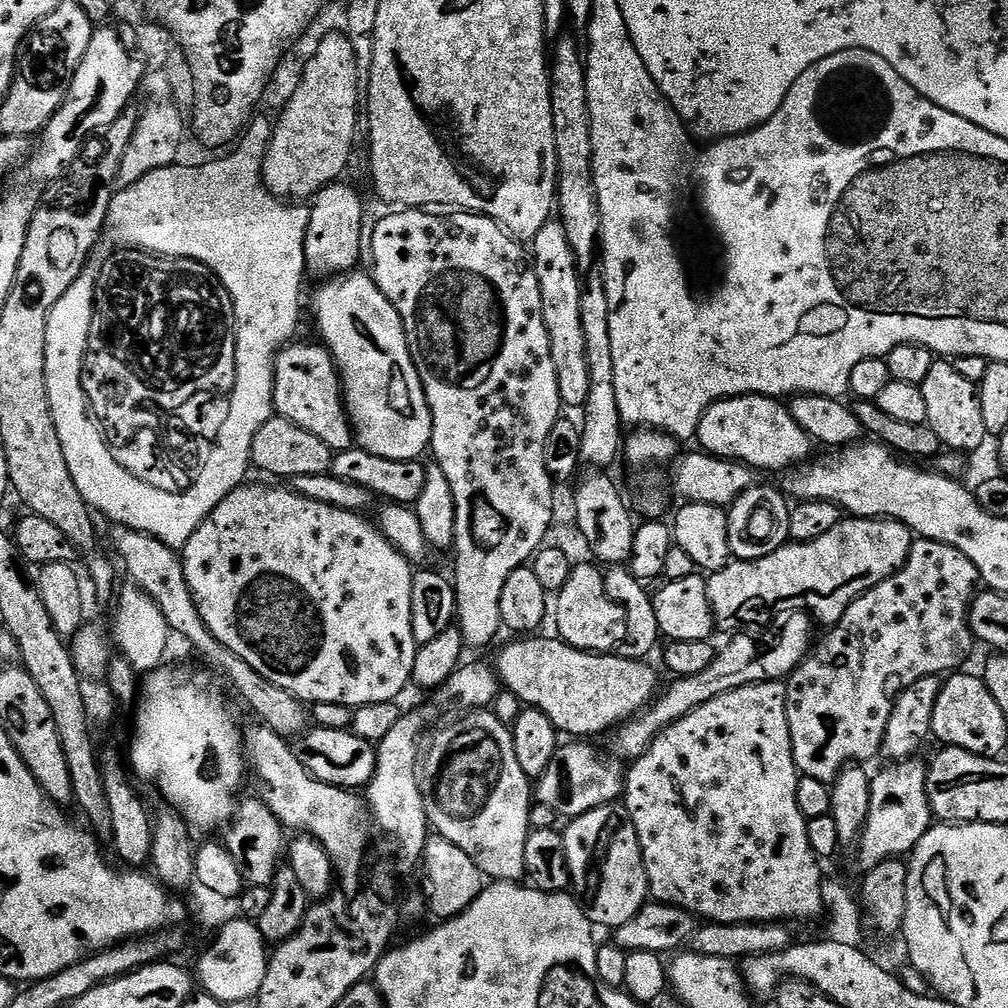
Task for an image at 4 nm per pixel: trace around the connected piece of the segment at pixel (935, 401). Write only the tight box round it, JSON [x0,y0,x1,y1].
[919,358,989,454]

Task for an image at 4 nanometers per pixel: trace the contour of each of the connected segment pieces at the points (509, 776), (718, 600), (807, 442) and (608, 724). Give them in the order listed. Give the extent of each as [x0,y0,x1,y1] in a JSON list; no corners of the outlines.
[[430,710,534,882],[707,518,913,634],[695,396,814,472],[498,638,658,738]]

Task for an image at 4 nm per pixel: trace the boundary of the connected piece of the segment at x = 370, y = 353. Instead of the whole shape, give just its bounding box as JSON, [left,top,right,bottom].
[316,270,432,460]

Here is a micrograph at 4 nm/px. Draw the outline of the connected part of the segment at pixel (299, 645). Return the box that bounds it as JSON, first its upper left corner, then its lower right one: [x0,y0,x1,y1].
[182,482,418,710]

